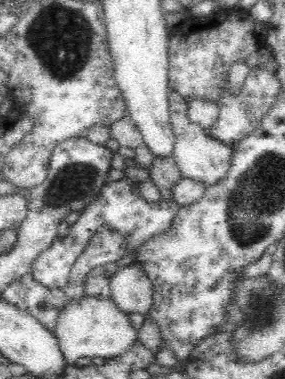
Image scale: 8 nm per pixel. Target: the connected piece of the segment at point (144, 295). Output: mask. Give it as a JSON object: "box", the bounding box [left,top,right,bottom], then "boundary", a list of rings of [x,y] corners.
{"box":[110,263,153,315],"boundary":[[[137,263],[121,268],[115,273],[115,276],[111,277],[110,291],[111,299],[113,299],[117,303],[117,306],[128,315],[133,314],[133,312],[147,315],[153,304],[151,279],[148,277],[148,274],[145,274],[145,271],[141,269],[141,265],[137,265]]]}

